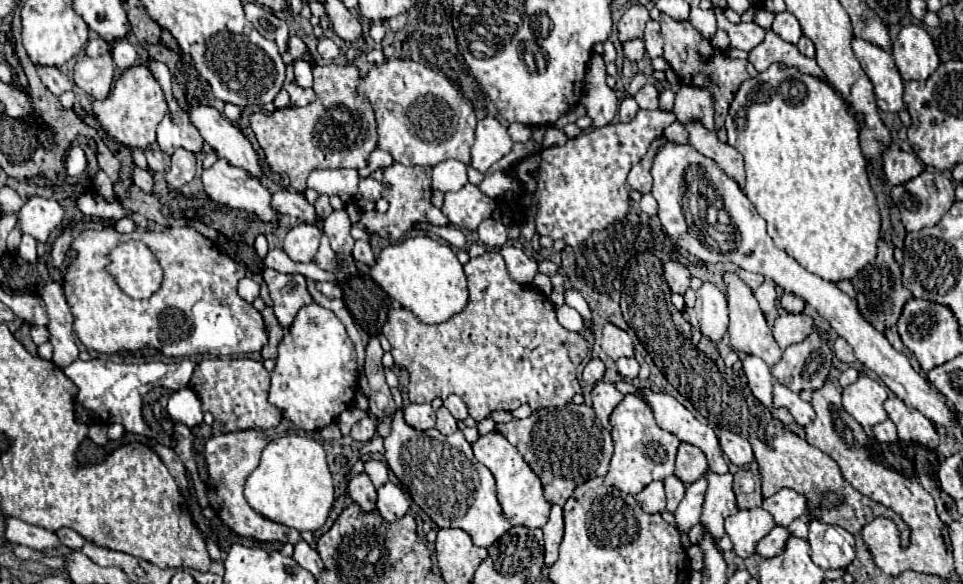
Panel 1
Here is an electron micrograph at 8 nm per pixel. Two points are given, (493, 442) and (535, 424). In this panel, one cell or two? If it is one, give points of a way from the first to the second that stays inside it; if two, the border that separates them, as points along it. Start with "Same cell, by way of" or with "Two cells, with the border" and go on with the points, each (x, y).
Two cells, with the border (496, 430), (516, 447), (520, 455), (526, 460), (526, 463), (538, 474), (538, 477), (542, 480), (544, 497), (551, 504)

